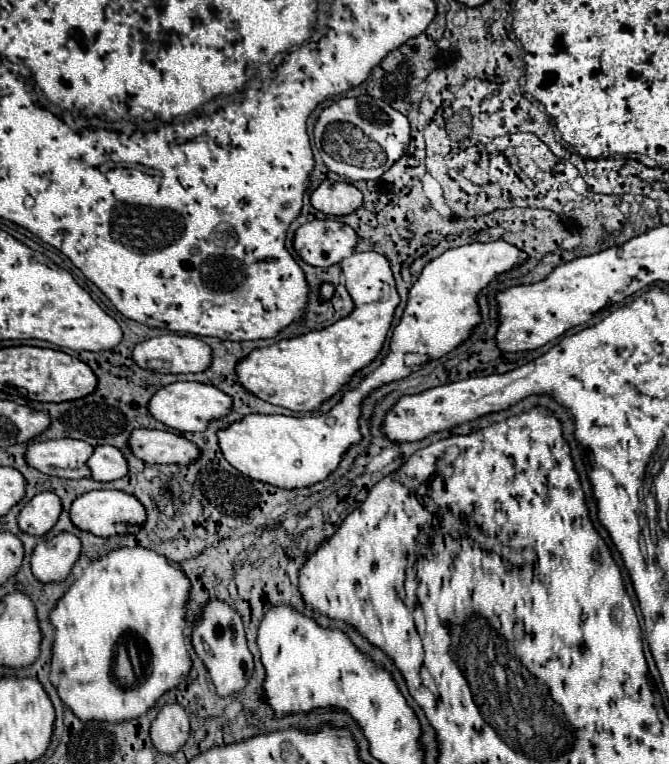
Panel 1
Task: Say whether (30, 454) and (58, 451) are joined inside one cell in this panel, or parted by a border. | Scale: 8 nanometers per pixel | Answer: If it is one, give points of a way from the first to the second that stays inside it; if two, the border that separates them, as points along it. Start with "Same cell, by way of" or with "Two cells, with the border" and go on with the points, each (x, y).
Same cell, by way of (57, 450)

